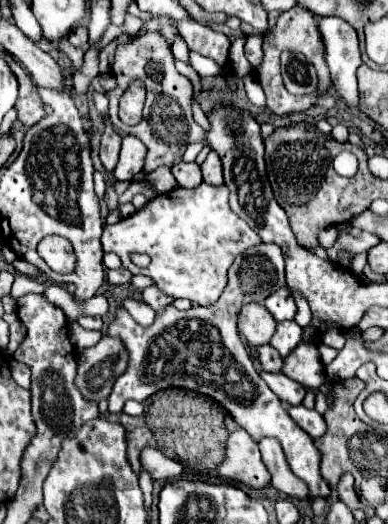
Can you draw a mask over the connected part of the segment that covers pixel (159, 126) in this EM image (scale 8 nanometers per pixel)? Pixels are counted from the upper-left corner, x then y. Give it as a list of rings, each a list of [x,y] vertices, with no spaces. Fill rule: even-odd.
[[[146,32],[132,36],[132,42],[126,46],[116,48],[116,62],[111,68],[112,76],[126,86],[126,80],[142,80],[146,86],[146,104],[144,104],[144,118],[138,124],[138,138],[148,148],[148,162],[144,164],[146,174],[154,172],[158,166],[172,166],[174,162],[182,160],[182,154],[188,144],[204,140],[204,128],[198,126],[192,118],[190,100],[192,100],[192,82],[182,76],[174,68],[172,52],[168,42],[158,32]]]

